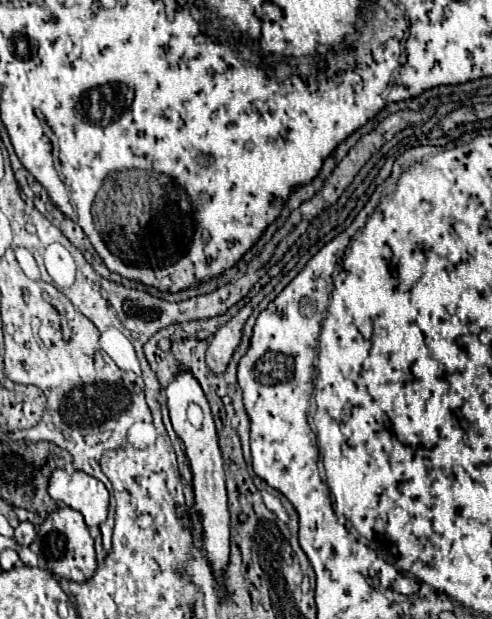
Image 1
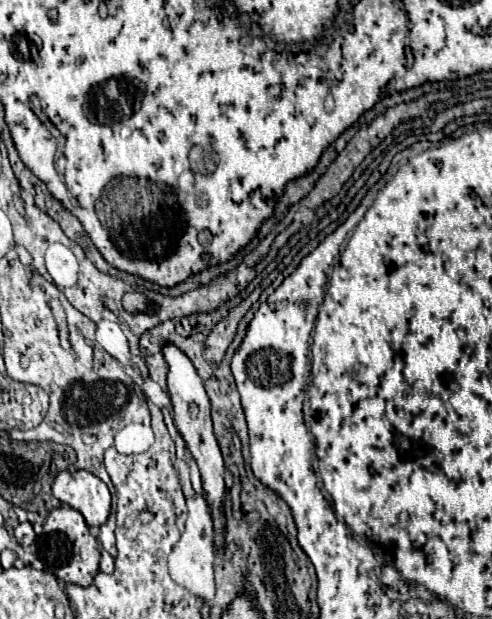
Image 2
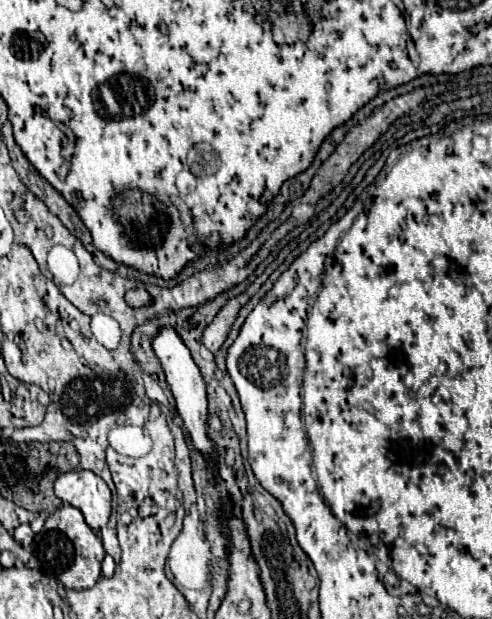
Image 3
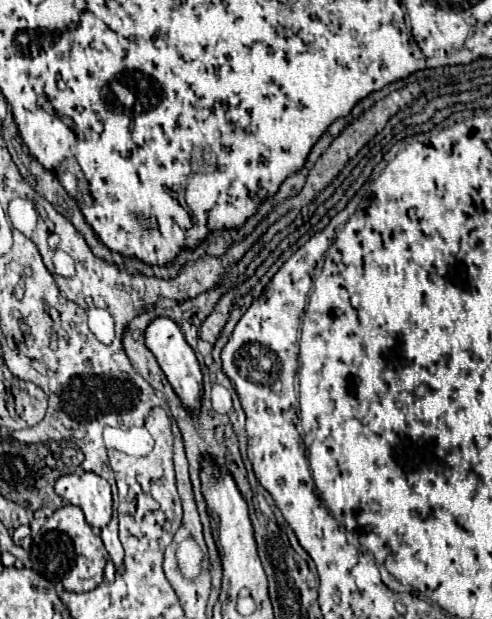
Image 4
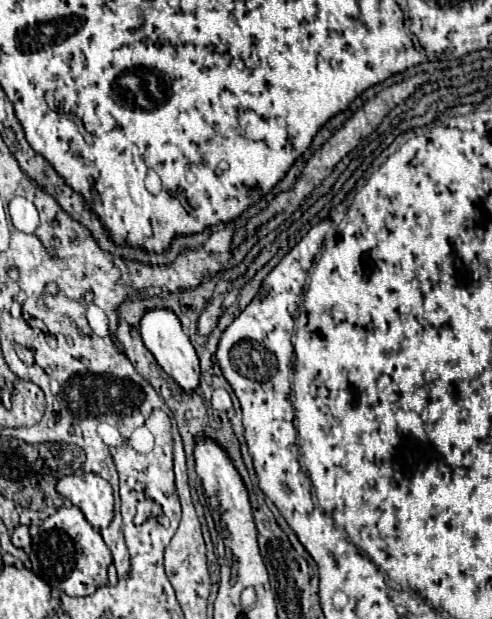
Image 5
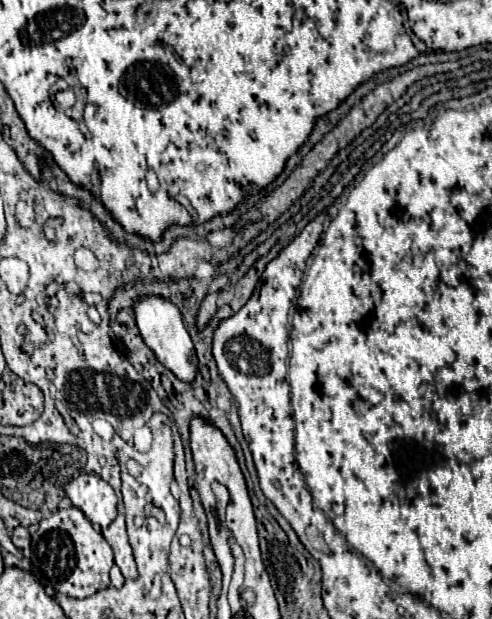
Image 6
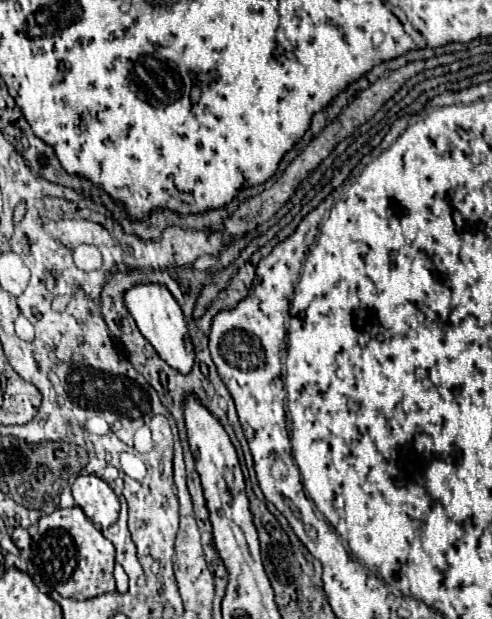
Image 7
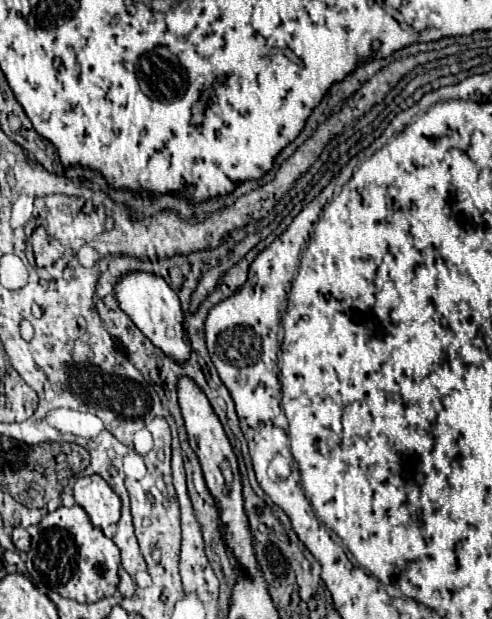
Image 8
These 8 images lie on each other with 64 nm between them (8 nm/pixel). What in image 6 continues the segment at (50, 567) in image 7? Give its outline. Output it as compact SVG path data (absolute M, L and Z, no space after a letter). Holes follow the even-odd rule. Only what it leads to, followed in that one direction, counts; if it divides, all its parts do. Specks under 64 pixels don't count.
M70 506L56 510L38 524L40 540L32 552L32 576L46 588L72 598L88 598L110 586L110 568L114 564L112 548L100 532L96 532L82 510Z

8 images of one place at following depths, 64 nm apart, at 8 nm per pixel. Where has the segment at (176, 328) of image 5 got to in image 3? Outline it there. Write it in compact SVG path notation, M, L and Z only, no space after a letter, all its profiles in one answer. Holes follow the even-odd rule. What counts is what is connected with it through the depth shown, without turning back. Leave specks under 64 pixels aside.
M164 326L158 330L158 334L152 338L152 350L158 356L164 374L166 374L166 382L176 398L176 408L178 408L178 416L182 420L184 430L190 434L192 446L196 450L200 450L202 454L210 454L214 450L208 434L206 434L206 418L208 418L208 400L206 400L206 384L204 378L196 366L196 362L192 360L190 350L186 348L186 344L182 342L182 338L176 334L176 330L172 326Z

